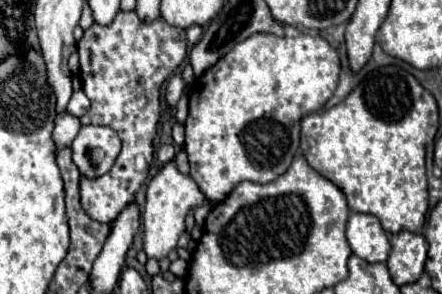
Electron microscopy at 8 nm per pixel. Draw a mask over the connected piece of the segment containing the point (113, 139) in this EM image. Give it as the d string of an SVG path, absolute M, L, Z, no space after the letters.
M111 127L81 129L71 145L73 163L87 179L99 179L109 173L119 151L121 139Z

